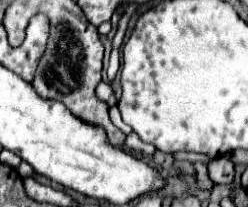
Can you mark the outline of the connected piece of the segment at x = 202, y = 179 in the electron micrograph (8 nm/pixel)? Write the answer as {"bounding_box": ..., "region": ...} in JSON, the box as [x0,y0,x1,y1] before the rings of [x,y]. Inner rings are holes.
{"bounding_box":[192,161,212,191],"region":[[[196,161],[196,163],[192,163],[192,165],[194,165],[194,171],[196,171],[196,185],[198,185],[198,189],[202,189],[202,191],[212,191],[212,181],[210,181],[210,177],[208,177],[206,165],[200,163],[200,161]]]}

